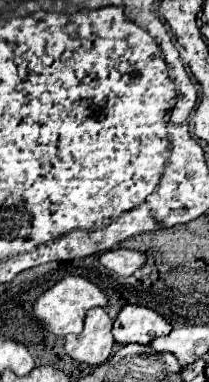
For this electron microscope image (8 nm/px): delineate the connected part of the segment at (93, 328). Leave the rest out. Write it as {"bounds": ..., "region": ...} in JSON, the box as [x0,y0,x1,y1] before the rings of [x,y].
{"bounds":[64,307,116,365],"region":[[[100,307],[90,309],[86,315],[84,331],[80,335],[68,335],[64,343],[64,351],[76,359],[78,363],[102,365],[116,343],[112,337],[112,319]]]}

